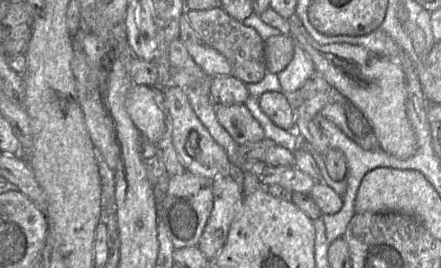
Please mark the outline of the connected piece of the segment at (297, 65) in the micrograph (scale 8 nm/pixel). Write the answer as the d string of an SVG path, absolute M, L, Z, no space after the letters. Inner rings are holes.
M295 43L294 56L289 65L278 73L282 92L291 98L293 109L293 96L316 72L313 60L299 43Z

